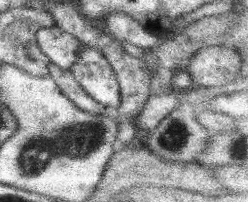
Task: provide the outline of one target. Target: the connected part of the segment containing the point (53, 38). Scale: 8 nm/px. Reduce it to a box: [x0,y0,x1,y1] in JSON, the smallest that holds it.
[36,25,80,72]

